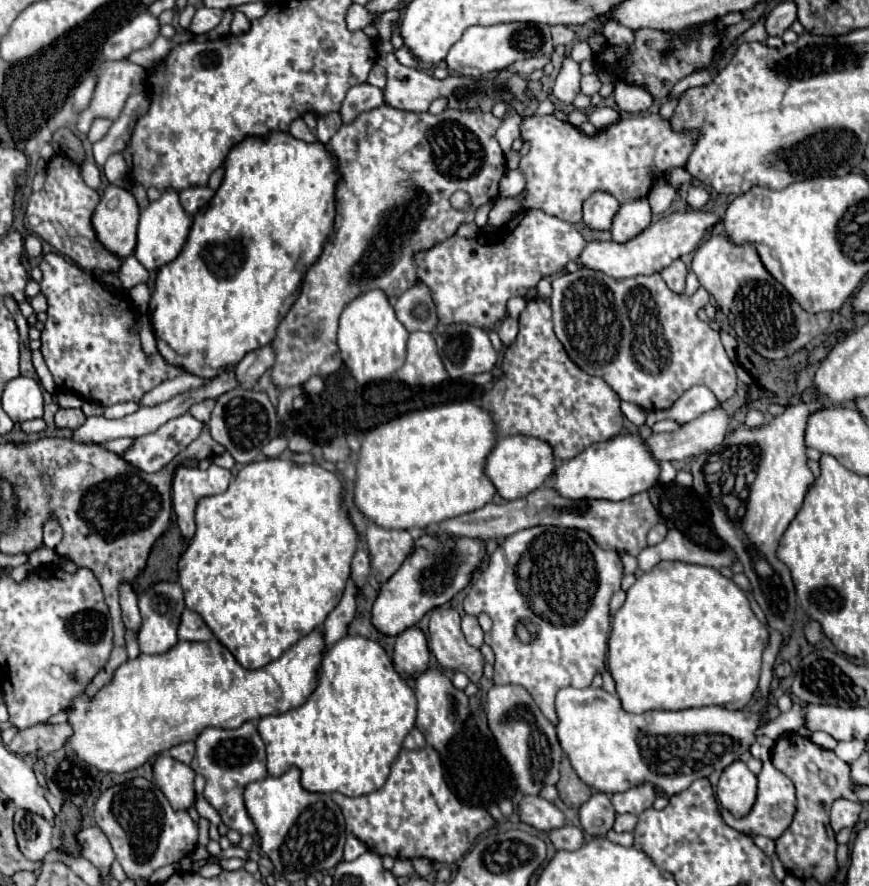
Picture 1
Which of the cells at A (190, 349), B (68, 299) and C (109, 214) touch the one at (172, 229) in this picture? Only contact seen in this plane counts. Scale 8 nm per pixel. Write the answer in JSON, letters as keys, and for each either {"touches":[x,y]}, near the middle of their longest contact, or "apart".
{"A":{"touches":[181,248]},"B":"apart","C":{"touches":[136,231]}}

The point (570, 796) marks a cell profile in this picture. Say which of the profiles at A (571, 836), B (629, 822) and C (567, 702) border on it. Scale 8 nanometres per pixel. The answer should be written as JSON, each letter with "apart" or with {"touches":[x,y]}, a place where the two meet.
{"A":"apart","B":"apart","C":{"touches":[577,774]}}

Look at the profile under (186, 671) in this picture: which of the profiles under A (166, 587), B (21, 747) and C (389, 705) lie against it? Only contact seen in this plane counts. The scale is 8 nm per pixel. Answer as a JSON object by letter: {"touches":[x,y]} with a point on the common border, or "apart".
{"A":{"touches":[159,653]},"B":{"touches":[71,733]},"C":{"touches":[307,696]}}

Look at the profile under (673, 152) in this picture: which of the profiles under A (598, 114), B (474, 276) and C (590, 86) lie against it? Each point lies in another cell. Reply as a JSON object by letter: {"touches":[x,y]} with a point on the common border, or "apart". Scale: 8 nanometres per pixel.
{"A":{"touches":[610,123]},"B":{"touches":[540,210]},"C":"apart"}

